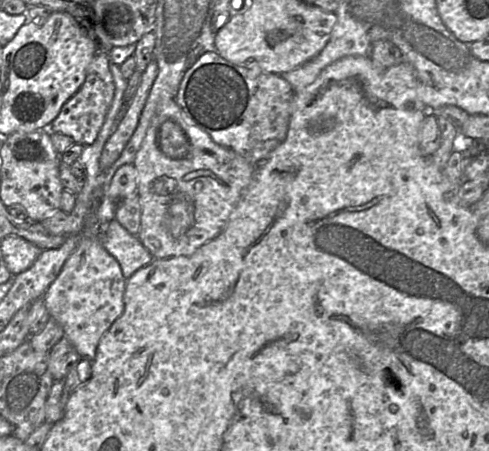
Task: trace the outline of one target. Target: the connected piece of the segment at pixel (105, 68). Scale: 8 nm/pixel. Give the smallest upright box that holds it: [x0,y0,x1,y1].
[49,52,115,145]

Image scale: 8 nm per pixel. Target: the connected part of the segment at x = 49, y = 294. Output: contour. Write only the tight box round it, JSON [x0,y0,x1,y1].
[43,230,126,361]

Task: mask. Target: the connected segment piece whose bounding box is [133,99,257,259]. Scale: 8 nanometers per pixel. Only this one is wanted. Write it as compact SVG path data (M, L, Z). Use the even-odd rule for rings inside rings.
M175 99L161 103L158 112L151 120L133 165L137 170L137 194L141 208L146 210L145 217L149 217L149 232L142 244L148 247L147 250L154 259L191 256L202 246L218 237L226 227L244 190L250 184L257 166L233 150L215 143L206 132L191 124ZM169 119L177 122L189 139L190 153L183 159L169 158L159 148L160 126Z

